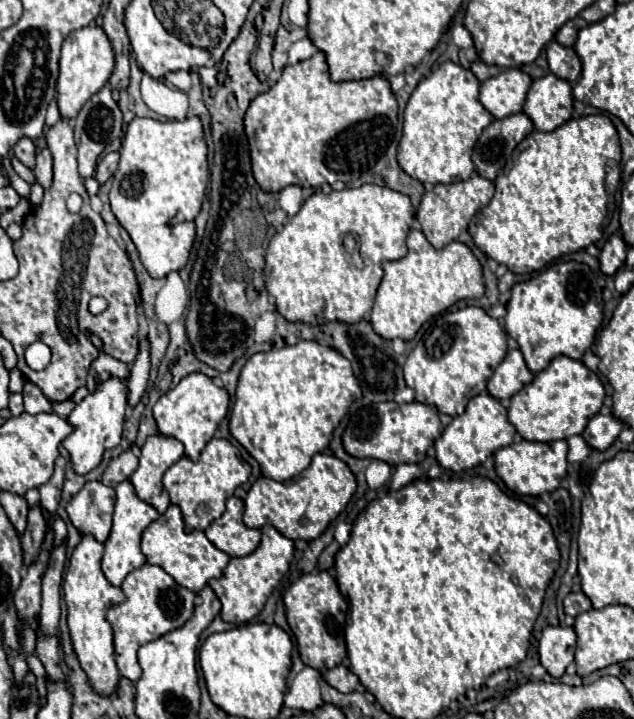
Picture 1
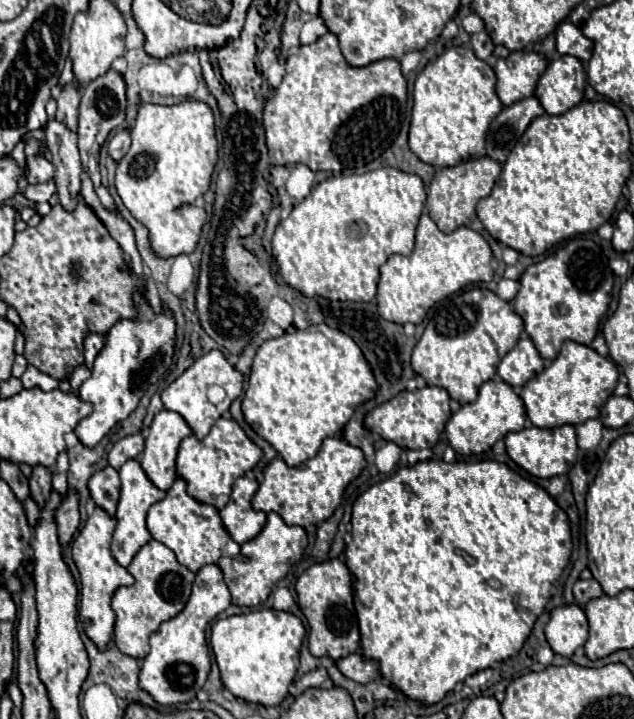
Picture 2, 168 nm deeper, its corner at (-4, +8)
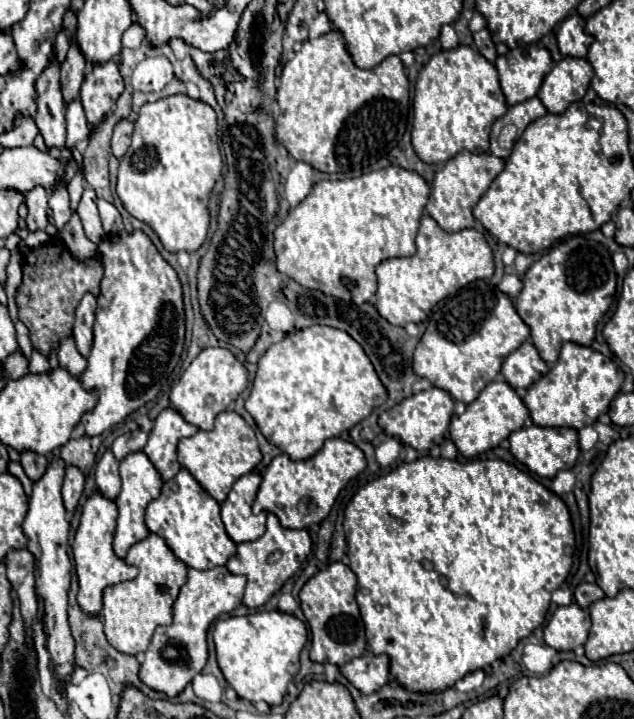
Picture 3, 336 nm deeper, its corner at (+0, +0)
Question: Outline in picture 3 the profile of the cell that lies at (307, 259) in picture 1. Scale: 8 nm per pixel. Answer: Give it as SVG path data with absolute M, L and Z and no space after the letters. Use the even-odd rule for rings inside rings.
M388 166L376 172L362 174L360 178L320 180L314 184L312 192L292 210L292 214L274 230L278 270L288 274L302 286L320 290L328 296L342 300L344 292L348 292L348 301L364 304L370 300L370 296L376 294L378 284L374 284L374 268L382 260L416 254L414 240L428 196L428 182L418 172L400 166Z

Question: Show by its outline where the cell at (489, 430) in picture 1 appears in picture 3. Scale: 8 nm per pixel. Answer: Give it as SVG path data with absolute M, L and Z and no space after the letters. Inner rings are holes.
M494 380L480 392L480 396L472 404L466 406L464 414L458 414L452 418L450 436L452 436L458 452L466 458L472 458L490 448L496 448L502 440L506 440L510 436L510 432L524 428L524 422L528 416L530 416L530 412L526 408L526 404L522 402L522 398L516 394L516 390L504 380Z

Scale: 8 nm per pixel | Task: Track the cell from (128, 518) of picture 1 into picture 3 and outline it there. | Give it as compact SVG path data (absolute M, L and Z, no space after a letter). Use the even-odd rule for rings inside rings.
M132 452L128 454L122 462L120 462L120 476L122 476L122 490L116 498L118 504L118 528L116 528L116 536L114 536L114 552L124 558L128 548L138 542L144 540L150 530L144 524L144 512L148 502L156 500L160 496L162 490L162 478L158 474L158 470L154 468L154 464L148 460L148 456L144 452Z

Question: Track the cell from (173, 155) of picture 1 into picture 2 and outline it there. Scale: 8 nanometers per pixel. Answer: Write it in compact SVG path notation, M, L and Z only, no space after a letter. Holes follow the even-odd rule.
M188 98L176 106L156 106L142 104L136 116L136 124L130 130L132 146L128 154L118 162L116 168L116 190L130 210L130 214L148 228L150 246L160 258L174 258L180 254L194 252L206 212L200 206L194 206L196 196L202 196L210 188L212 172L218 162L218 144L214 136L214 116L208 104Z

